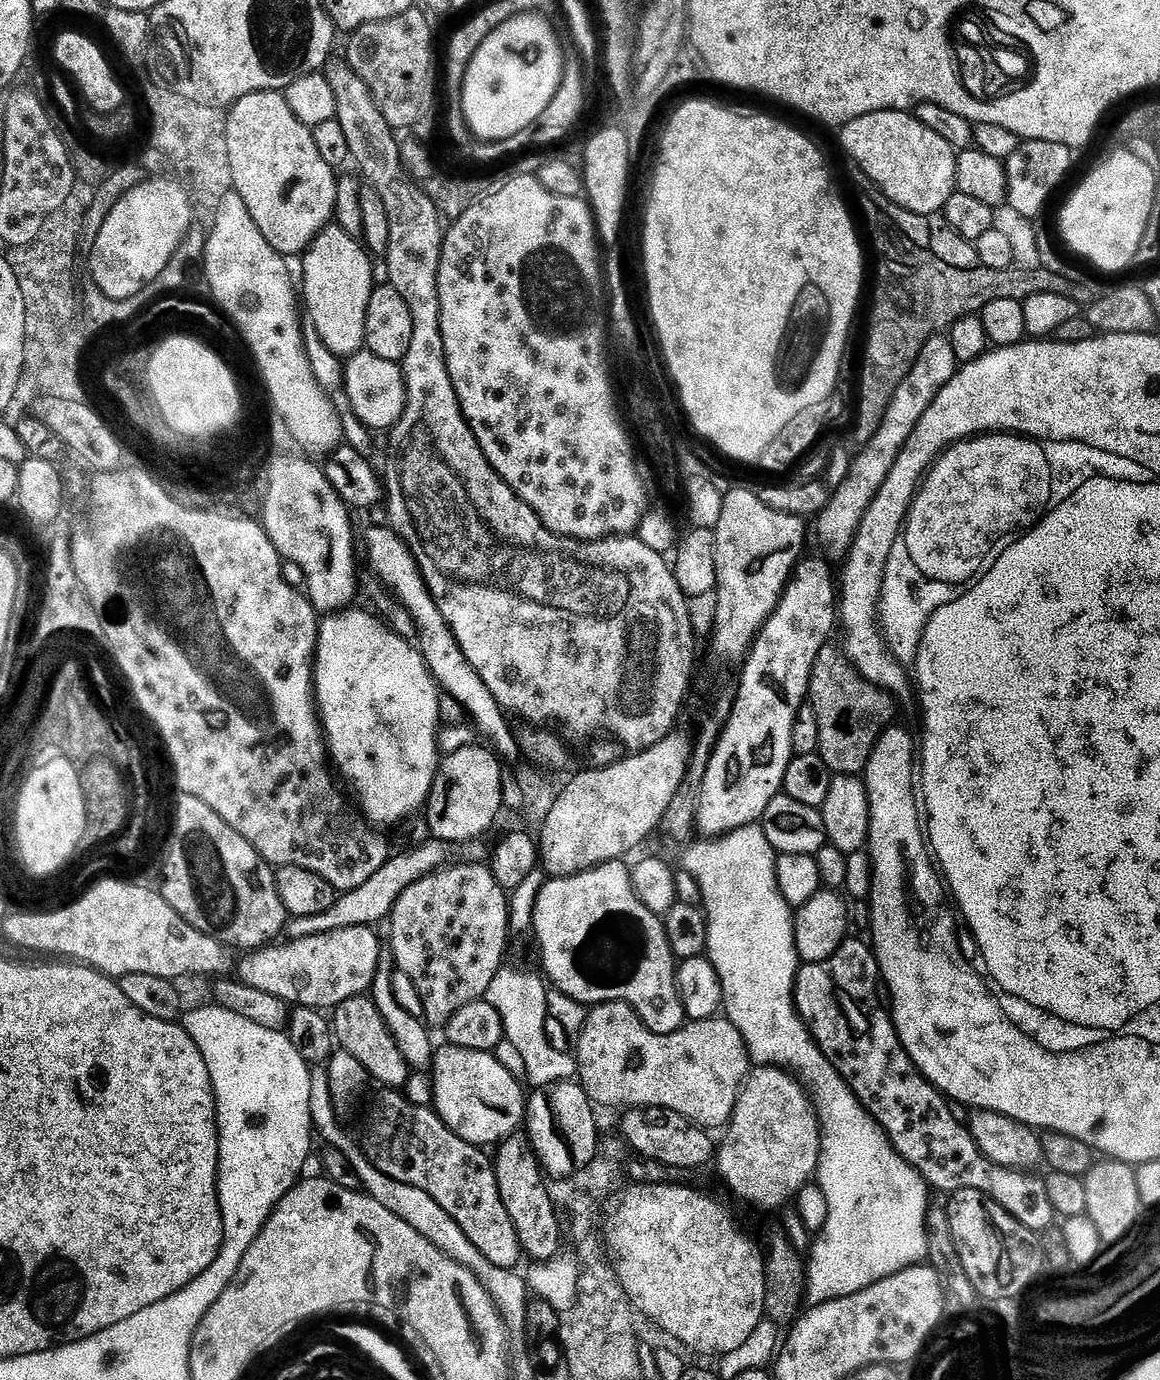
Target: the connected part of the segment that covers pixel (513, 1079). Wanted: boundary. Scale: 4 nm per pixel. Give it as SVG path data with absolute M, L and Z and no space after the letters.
M447 1046L448 1048L442 1049L442 1047L435 1053L434 1061L434 1073L436 1077L432 1080L432 1092L436 1095L436 1101L434 1101L434 1107L438 1115L446 1122L446 1126L450 1126L450 1130L454 1130L454 1134L458 1134L458 1138L462 1138L466 1142L477 1146L499 1146L504 1140L507 1140L509 1136L515 1136L525 1127L526 1124L526 1091L521 1081L514 1074L510 1074L510 1070L506 1070L506 1066L502 1066L502 1062L491 1052L475 1052L469 1048L457 1048L455 1046Z

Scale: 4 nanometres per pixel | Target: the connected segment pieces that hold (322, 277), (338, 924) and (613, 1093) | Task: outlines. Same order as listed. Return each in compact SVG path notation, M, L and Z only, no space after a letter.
M336 227L325 228L303 257L302 296L307 311L308 308L312 311L321 342L334 355L351 358L366 344L368 310L372 306L376 276L372 273L373 257L367 247L357 237L356 241L350 233Z
M428 838L425 844L418 845L413 852L404 852L401 856L393 855L384 864L382 870L378 870L378 874L374 874L374 878L370 878L370 882L358 886L352 892L343 893L330 910L313 916L295 917L287 925L287 935L293 940L301 940L307 936L317 936L318 934L326 934L343 928L376 926L379 920L386 919L395 910L400 896L402 900L410 885L417 884L424 876L432 875L443 865L440 863L444 860L444 851L446 851L444 841Z
M626 1003L602 1004L591 1009L588 1021L584 1024L584 1033L580 1036L580 1045L578 1043L574 1048L574 1057L578 1065L578 1080L588 1092L589 1098L593 1104L601 1108L620 1108L619 1110L663 1110L666 1112L676 1112L680 1116L692 1121L693 1124L699 1124L705 1130L713 1130L721 1124L727 1125L732 1118L732 1111L736 1108L736 1103L740 1101L741 1091L750 1075L750 1057L748 1047L744 1045L742 1034L732 1025L731 1020L727 1018L713 1018L711 1020L698 1020L684 1026L680 1031L671 1033L668 1036L659 1036L652 1033L643 1023L635 1009Z

